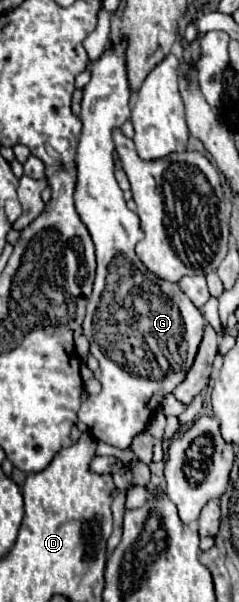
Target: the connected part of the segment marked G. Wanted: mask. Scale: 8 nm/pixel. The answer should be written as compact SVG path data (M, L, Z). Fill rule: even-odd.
M125 42L111 44L105 54L93 62L91 82L83 90L83 130L75 158L75 208L87 226L97 252L97 276L87 304L83 334L91 342L91 354L99 362L95 378L101 382L101 392L89 396L81 404L79 422L89 428L95 440L121 450L131 448L133 438L147 428L147 422L161 400L185 380L187 362L191 368L207 326L201 310L193 308L193 302L177 284L153 276L135 256L133 248L141 238L139 216L127 208L123 190L115 180L115 144L111 138L113 128L119 128L131 114L129 98Z

